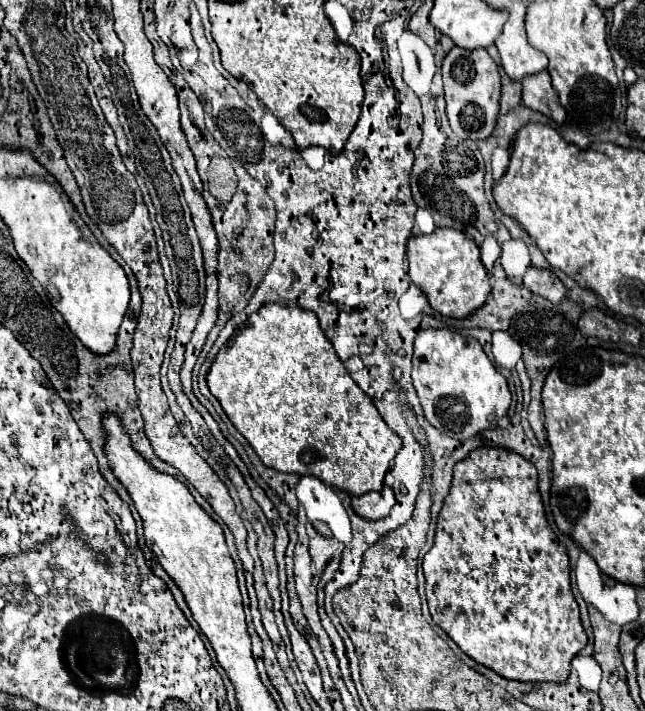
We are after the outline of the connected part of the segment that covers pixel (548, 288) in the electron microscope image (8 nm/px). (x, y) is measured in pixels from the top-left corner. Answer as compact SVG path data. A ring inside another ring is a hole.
M530 267L524 275L524 285L532 293L538 293L540 297L546 297L548 301L554 301L554 303L562 301L566 295L562 281L552 271L546 271L546 269Z

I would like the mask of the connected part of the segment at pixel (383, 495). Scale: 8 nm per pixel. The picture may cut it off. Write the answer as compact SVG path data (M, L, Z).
M384 487L380 493L366 493L360 497L352 497L352 509L364 519L384 519L394 503L396 501L390 487Z

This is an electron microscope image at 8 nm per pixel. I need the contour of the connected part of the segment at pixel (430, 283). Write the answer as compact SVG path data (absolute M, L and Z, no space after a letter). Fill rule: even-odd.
M438 227L430 235L414 235L408 239L406 257L412 283L424 291L430 307L436 313L464 319L484 305L490 293L488 271L480 261L480 247L464 233L448 227Z

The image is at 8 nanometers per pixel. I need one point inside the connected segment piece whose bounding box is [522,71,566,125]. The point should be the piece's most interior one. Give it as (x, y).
(537, 93)

